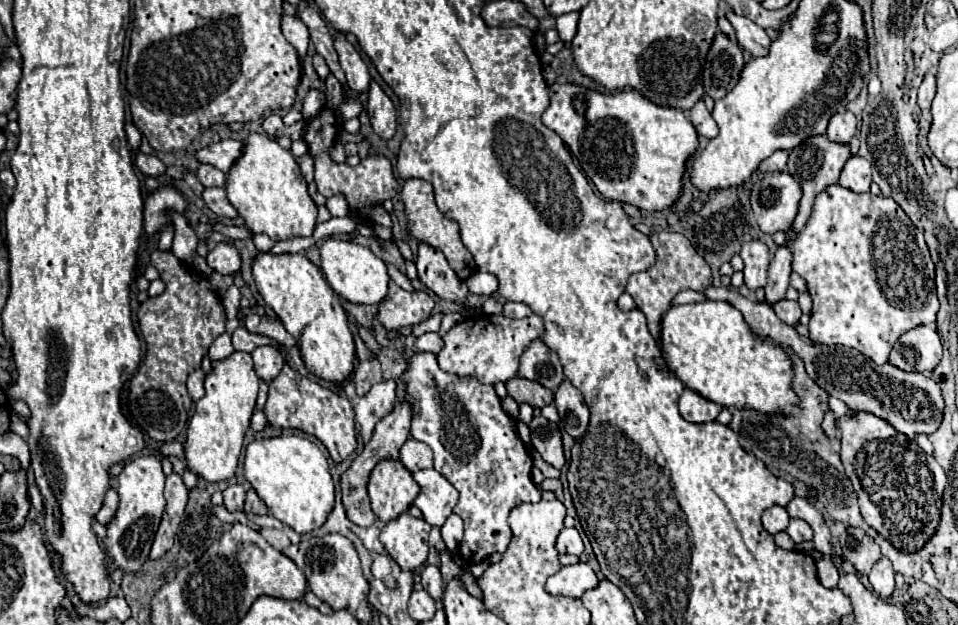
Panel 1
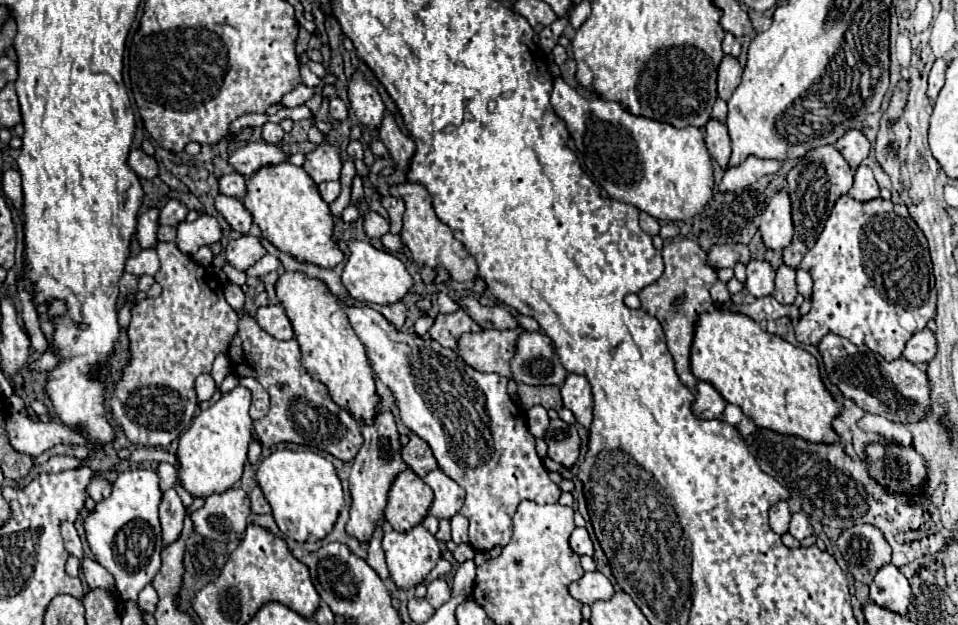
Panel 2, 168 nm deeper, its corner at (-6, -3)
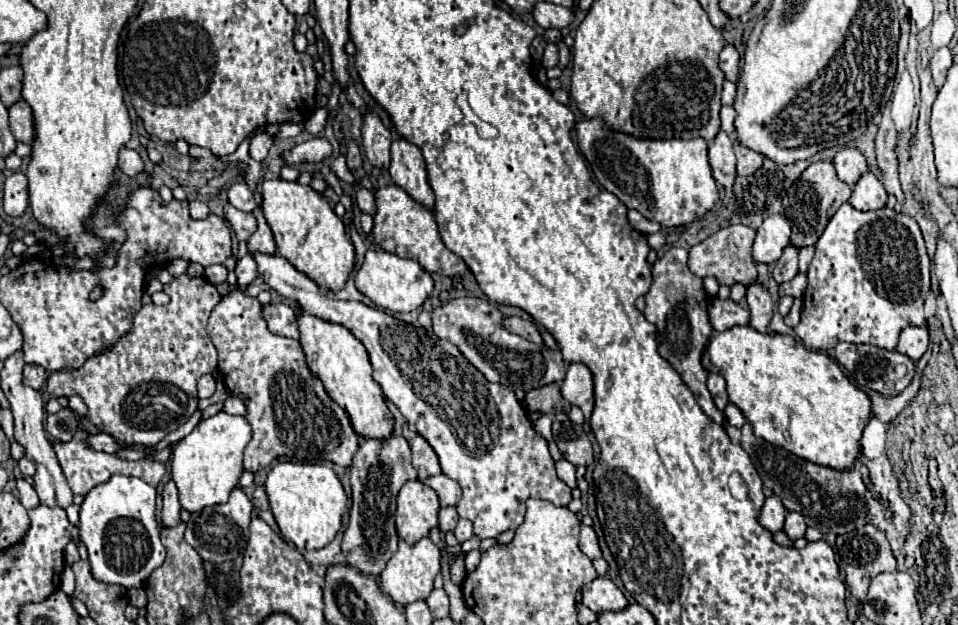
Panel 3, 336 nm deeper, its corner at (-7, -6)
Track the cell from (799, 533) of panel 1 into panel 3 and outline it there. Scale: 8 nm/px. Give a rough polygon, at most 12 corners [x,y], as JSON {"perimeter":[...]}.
{"perimeter":[[789,511],[783,531],[791,541],[805,535],[801,513]]}

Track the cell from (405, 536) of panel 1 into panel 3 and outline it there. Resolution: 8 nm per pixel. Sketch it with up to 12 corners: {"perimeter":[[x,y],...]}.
{"perimeter":[[429,537],[399,541],[379,577],[397,605],[425,601],[441,569]]}

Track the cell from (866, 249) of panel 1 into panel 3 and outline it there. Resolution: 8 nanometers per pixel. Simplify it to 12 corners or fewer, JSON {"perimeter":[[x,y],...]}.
{"perimeter":[[843,203],[795,335],[893,351],[925,325],[919,225]]}

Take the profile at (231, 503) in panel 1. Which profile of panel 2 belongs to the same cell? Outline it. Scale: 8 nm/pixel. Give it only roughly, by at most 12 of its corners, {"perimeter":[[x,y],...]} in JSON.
{"perimeter":[[242,488],[212,494],[192,512],[212,540],[240,540],[250,516]]}

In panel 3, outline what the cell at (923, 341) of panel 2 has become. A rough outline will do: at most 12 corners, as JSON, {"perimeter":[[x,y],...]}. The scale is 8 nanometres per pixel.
{"perimeter":[[927,327],[901,331],[897,351],[917,361],[929,347]]}

